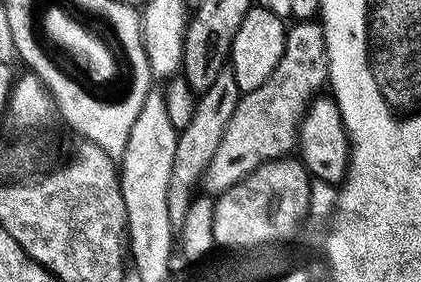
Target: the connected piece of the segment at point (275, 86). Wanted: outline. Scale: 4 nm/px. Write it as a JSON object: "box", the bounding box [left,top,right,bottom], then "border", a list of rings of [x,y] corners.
{"box":[202,21,328,196],"border":[[[292,21],[287,26],[285,52],[281,52],[281,60],[277,60],[277,68],[273,68],[269,80],[265,80],[261,88],[248,90],[240,97],[237,108],[225,128],[225,136],[221,136],[221,144],[217,144],[217,152],[213,152],[213,160],[209,160],[209,168],[203,174],[202,189],[211,196],[221,195],[230,186],[252,174],[261,163],[288,157],[296,149],[299,140],[299,122],[307,111],[307,105],[322,91],[319,90],[322,86],[324,89],[328,85],[328,82],[327,49],[322,21]]]}

